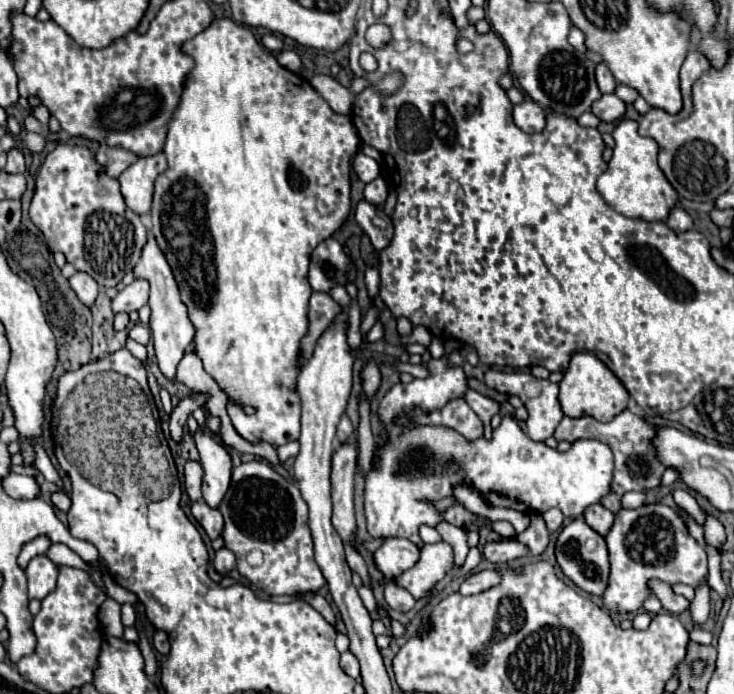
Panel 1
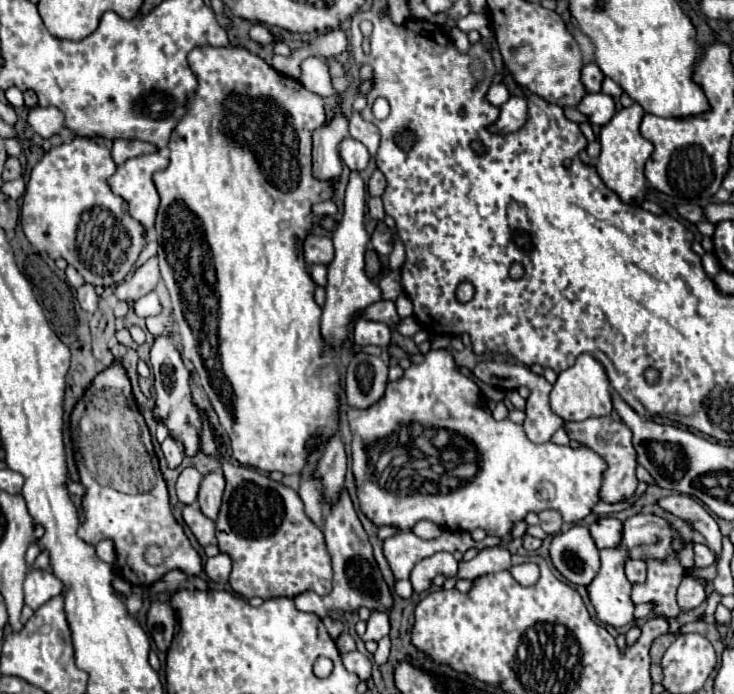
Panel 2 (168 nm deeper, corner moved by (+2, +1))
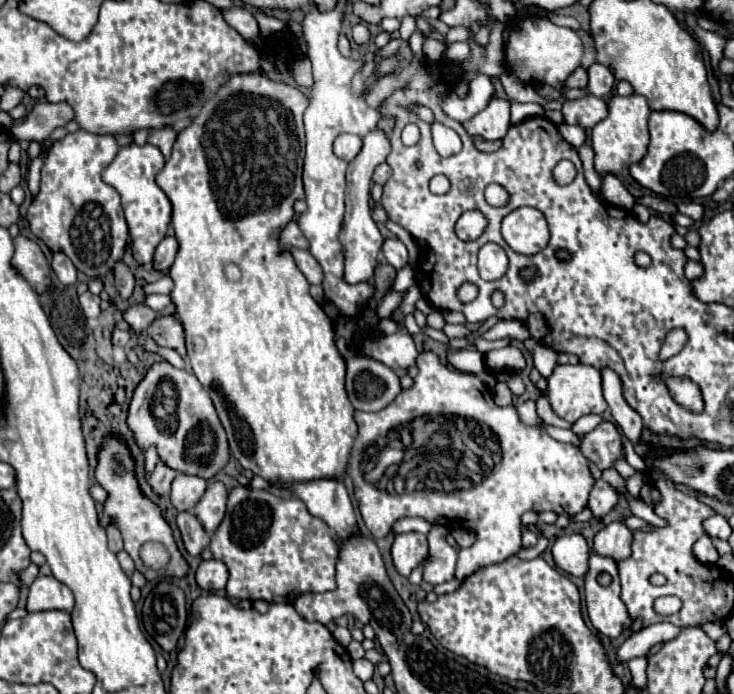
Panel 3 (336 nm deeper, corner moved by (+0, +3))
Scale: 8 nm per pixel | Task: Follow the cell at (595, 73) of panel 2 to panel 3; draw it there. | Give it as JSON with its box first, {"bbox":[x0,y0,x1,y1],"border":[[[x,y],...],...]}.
{"bbox":[564,67,588,89],"border":[[[578,67],[570,77],[568,77],[568,83],[564,83],[564,89],[584,89],[588,83],[588,71],[584,67]]]}

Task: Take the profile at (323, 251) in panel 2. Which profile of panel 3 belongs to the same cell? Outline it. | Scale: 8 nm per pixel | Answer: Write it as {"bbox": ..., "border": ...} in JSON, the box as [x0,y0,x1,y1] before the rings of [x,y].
{"bbox":[278,221,308,249],"border":[[[292,221],[292,223],[288,223],[282,231],[280,231],[280,235],[278,235],[278,241],[282,243],[282,245],[286,245],[286,247],[298,247],[298,249],[308,249],[308,241],[304,239],[304,235],[302,235],[302,231],[300,231],[300,227]]]}

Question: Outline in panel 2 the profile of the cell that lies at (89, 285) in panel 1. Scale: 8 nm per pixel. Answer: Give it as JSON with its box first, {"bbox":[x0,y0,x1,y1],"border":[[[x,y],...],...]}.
{"bbox":[76,283,98,313],"border":[[[90,283],[76,289],[76,299],[78,299],[78,305],[88,313],[94,313],[98,307],[98,295],[94,291],[94,285]]]}

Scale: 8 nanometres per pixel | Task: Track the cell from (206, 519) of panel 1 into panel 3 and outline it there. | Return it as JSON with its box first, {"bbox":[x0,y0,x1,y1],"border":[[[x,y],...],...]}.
{"bbox":[176,511,210,555],"border":[[[190,511],[178,513],[176,525],[180,529],[184,547],[186,547],[186,551],[190,555],[200,555],[202,549],[210,543],[210,535],[204,531],[204,527],[200,525],[200,521]]]}

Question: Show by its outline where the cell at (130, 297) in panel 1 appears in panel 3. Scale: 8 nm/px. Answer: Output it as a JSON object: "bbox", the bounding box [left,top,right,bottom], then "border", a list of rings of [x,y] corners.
{"bbox":[154,237,178,271],"border":[[[166,237],[158,249],[156,249],[156,255],[154,255],[154,267],[164,271],[168,269],[172,263],[174,263],[174,255],[176,255],[176,249],[178,249],[178,243],[174,237]]]}

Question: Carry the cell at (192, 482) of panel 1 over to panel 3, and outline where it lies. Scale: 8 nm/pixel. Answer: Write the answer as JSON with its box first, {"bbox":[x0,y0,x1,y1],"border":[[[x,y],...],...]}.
{"bbox":[170,475,206,511],"border":[[[176,475],[170,491],[170,501],[176,511],[192,511],[192,507],[200,501],[206,491],[206,481],[200,477]]]}

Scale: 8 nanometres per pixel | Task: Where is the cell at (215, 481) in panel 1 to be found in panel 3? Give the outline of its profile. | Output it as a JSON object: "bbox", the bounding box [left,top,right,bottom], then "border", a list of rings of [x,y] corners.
{"bbox":[194,483,228,535],"border":[[[212,483],[208,485],[204,497],[198,501],[198,505],[194,507],[194,515],[196,519],[202,523],[202,527],[206,529],[208,535],[212,535],[216,531],[216,527],[222,523],[224,519],[224,511],[226,511],[226,497],[228,491],[222,483]]]}

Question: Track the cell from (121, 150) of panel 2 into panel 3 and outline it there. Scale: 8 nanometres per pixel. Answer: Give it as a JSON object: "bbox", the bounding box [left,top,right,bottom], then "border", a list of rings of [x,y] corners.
{"bbox":[134,127,176,159],"border":[[[162,127],[162,129],[140,129],[134,133],[134,143],[138,145],[144,145],[144,143],[150,143],[150,145],[156,145],[160,147],[162,155],[168,159],[170,153],[172,153],[172,145],[176,141],[176,131],[172,127]]]}

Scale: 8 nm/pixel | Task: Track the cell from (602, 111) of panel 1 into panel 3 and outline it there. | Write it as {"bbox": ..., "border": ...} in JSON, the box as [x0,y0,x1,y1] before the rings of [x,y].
{"bbox":[562,95,608,131],"border":[[[586,95],[580,99],[564,101],[562,115],[566,123],[580,125],[582,129],[590,131],[596,123],[600,123],[600,119],[604,119],[604,115],[608,115],[608,105],[596,95]]]}

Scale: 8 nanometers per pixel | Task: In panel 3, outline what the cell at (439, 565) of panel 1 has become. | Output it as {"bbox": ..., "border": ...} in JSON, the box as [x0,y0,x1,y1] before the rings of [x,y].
{"bbox":[424,525,458,585],"border":[[[434,525],[432,531],[428,533],[430,559],[426,561],[426,567],[424,567],[424,581],[432,585],[440,585],[454,579],[458,551],[448,545],[446,541],[448,533],[450,533],[448,529],[442,529],[438,525]]]}

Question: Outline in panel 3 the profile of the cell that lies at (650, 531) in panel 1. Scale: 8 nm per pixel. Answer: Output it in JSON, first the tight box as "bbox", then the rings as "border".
{"bbox":[586,551,630,639],"border":[[[592,551],[592,571],[588,569],[586,577],[586,609],[588,609],[588,617],[590,617],[590,623],[592,627],[604,635],[604,637],[610,637],[610,639],[616,639],[630,623],[630,615],[620,599],[620,581],[618,581],[618,565],[612,561],[612,559],[606,559],[606,557],[600,557],[598,553]]]}

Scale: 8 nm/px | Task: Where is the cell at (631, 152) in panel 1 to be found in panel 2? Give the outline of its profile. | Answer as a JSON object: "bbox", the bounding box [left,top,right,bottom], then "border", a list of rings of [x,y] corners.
{"bbox":[596,103,654,205],"border":[[[634,103],[632,107],[626,107],[622,111],[618,111],[612,121],[608,125],[602,127],[600,131],[600,157],[596,163],[596,171],[600,175],[600,179],[604,181],[604,185],[608,189],[612,189],[620,201],[626,201],[628,205],[640,205],[646,197],[646,179],[644,179],[644,165],[648,161],[648,157],[654,151],[654,145],[650,145],[648,139],[644,139],[640,135],[640,121],[644,117],[644,109]]]}

